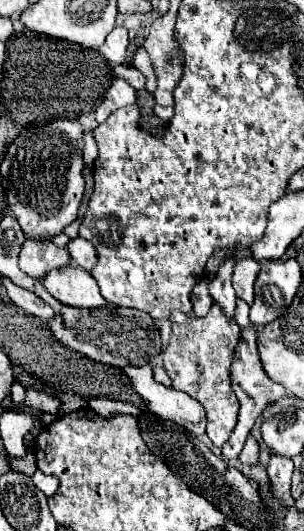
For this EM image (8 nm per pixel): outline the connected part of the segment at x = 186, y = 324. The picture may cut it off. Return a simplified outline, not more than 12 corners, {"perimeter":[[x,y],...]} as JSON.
{"perimeter":[[174,312],[162,352],[172,388],[206,410],[221,447],[238,422],[236,320]]}

